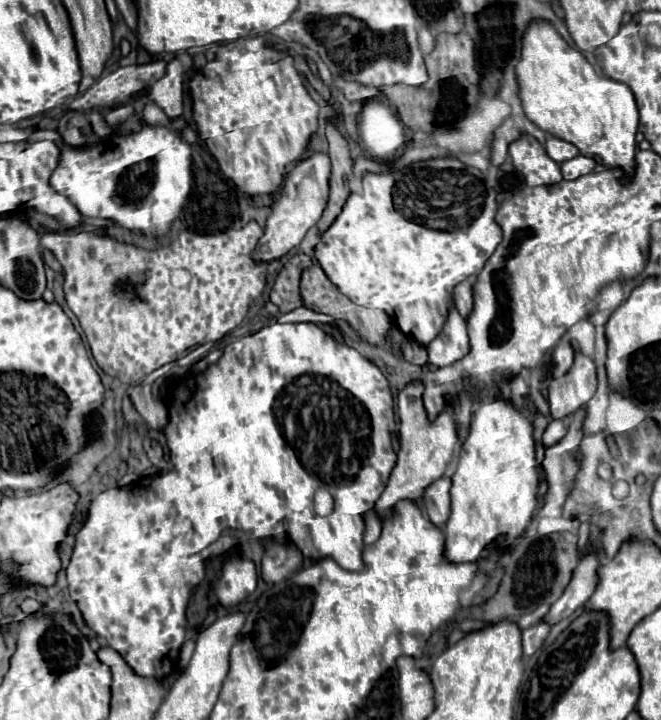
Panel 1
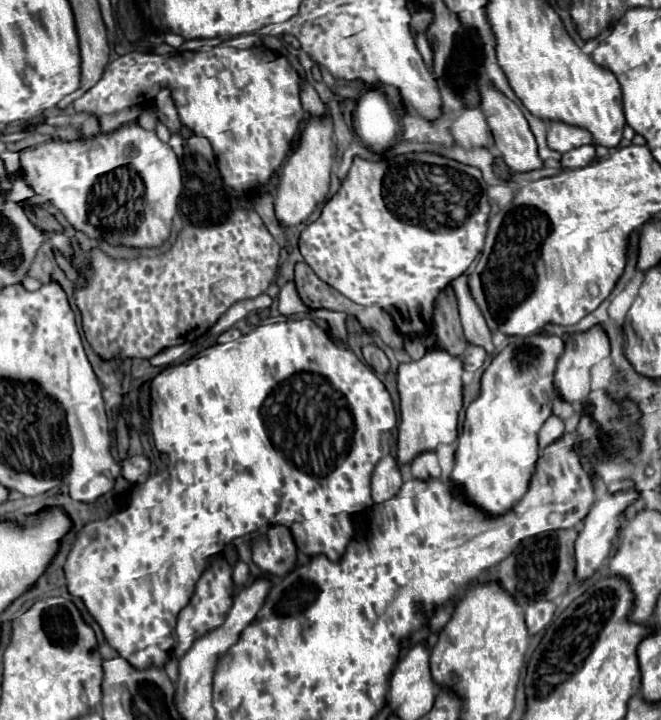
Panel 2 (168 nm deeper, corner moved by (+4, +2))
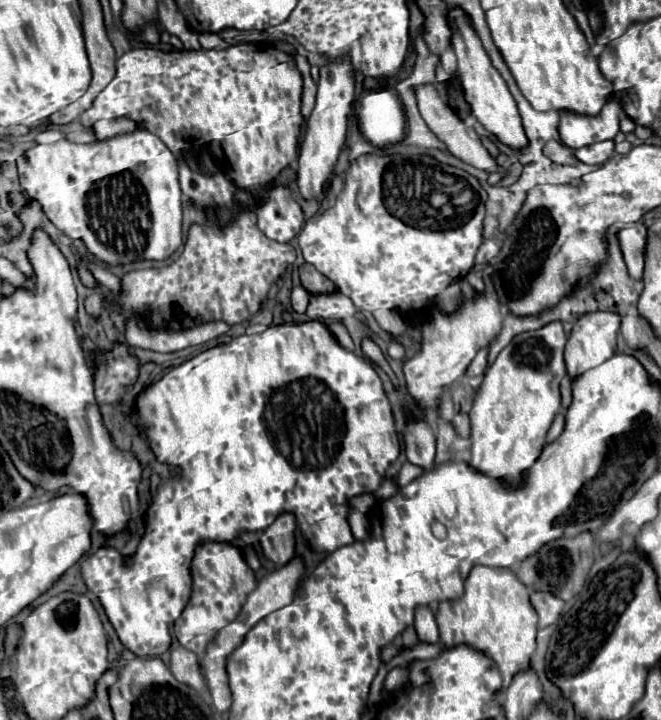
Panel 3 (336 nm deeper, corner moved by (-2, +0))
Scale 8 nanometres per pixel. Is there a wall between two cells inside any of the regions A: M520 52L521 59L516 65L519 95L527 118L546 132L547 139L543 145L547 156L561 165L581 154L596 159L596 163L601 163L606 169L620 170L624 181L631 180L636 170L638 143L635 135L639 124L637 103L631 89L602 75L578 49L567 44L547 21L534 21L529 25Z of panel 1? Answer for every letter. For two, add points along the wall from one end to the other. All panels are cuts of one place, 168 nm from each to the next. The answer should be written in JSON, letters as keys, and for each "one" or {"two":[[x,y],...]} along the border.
{"A":{"two":[[547,136],[558,137],[568,141],[579,153]]}}

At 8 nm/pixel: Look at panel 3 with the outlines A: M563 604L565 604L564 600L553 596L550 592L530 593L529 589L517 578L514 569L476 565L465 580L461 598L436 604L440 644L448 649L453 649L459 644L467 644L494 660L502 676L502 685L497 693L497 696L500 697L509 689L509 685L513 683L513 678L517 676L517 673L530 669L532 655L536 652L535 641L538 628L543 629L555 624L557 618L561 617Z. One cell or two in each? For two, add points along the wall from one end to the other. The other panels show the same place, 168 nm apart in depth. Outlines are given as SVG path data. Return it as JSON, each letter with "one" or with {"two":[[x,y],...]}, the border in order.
{"A":{"two":[[530,593],[529,600],[536,613],[538,627]]}}

